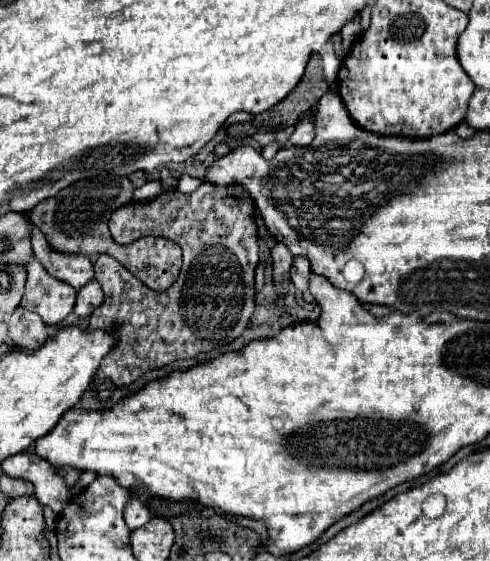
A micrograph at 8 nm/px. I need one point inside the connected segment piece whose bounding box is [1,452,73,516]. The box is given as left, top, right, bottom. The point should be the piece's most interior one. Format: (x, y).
(51, 489)

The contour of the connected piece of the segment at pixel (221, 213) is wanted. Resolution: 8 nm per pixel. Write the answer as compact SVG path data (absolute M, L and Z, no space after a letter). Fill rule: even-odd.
M201 184L197 192L181 194L179 190L165 190L151 202L131 202L115 214L111 214L109 230L117 244L131 244L143 236L163 236L173 240L183 248L183 268L175 284L165 292L153 292L143 286L133 274L123 270L115 258L101 254L95 262L95 280L105 292L105 302L89 318L87 330L113 330L119 328L119 338L115 348L101 360L97 374L93 376L91 390L97 390L105 380L111 380L115 386L129 386L137 382L147 370L167 366L175 360L195 358L207 354L223 344L231 344L241 338L247 328L253 310L255 310L255 268L259 264L259 244L257 244L257 226L255 226L255 204L251 196L237 184L233 186L205 186Z

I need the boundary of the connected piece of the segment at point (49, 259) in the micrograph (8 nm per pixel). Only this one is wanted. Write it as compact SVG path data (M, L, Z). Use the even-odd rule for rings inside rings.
M31 226L31 246L33 254L43 260L45 270L61 280L71 284L73 288L83 288L87 282L93 280L93 262L87 256L71 256L71 254L55 254L49 246L43 234L39 232L37 226Z

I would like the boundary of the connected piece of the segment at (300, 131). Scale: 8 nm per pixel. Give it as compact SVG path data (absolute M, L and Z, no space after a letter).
M315 108L301 118L301 122L295 126L295 132L291 136L291 144L309 146L315 138Z

